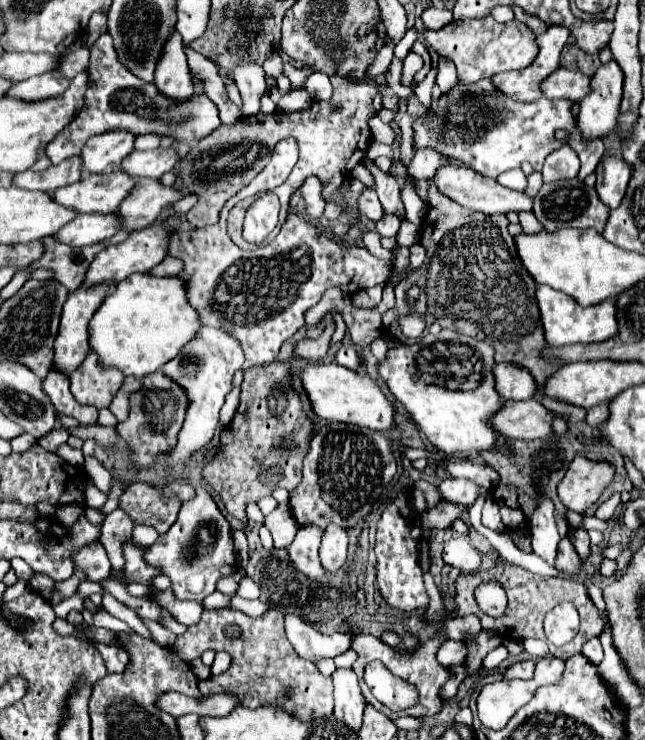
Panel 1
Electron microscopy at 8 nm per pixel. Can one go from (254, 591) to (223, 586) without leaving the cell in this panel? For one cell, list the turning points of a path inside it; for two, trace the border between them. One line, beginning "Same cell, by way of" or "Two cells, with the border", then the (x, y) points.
Two cells, with the border (236, 595), (239, 589), (240, 581), (242, 581), (242, 579), (246, 578), (247, 576)

